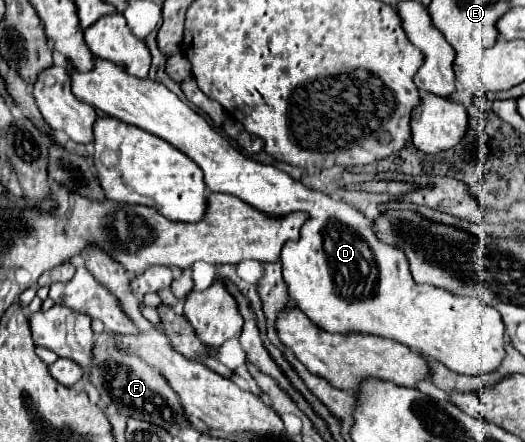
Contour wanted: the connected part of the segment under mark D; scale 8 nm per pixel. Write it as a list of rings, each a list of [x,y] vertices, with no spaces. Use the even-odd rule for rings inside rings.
[[[98,57],[92,71],[88,73],[70,71],[70,75],[72,75],[72,93],[80,101],[92,105],[94,109],[100,109],[108,117],[116,117],[128,125],[140,127],[168,141],[182,153],[186,153],[204,171],[204,183],[210,191],[236,195],[254,209],[264,211],[268,217],[286,217],[294,211],[302,211],[308,215],[308,221],[302,225],[300,231],[300,241],[286,243],[282,247],[280,263],[282,263],[282,277],[288,285],[288,295],[292,295],[296,307],[304,309],[304,313],[312,317],[312,321],[318,327],[330,333],[362,331],[362,333],[388,337],[414,351],[420,351],[422,355],[434,361],[440,361],[442,365],[446,365],[456,373],[466,373],[466,375],[480,375],[486,371],[494,371],[504,359],[504,323],[500,319],[500,313],[480,303],[478,299],[460,297],[440,287],[414,283],[402,249],[396,249],[396,245],[384,245],[384,241],[380,241],[372,231],[372,223],[348,203],[334,201],[328,195],[314,191],[302,185],[300,181],[294,181],[284,171],[272,165],[256,163],[250,157],[242,155],[220,133],[216,133],[198,113],[194,113],[186,103],[182,103],[170,89],[166,89],[164,85],[152,79],[138,79],[134,75],[128,75],[118,65]]]

